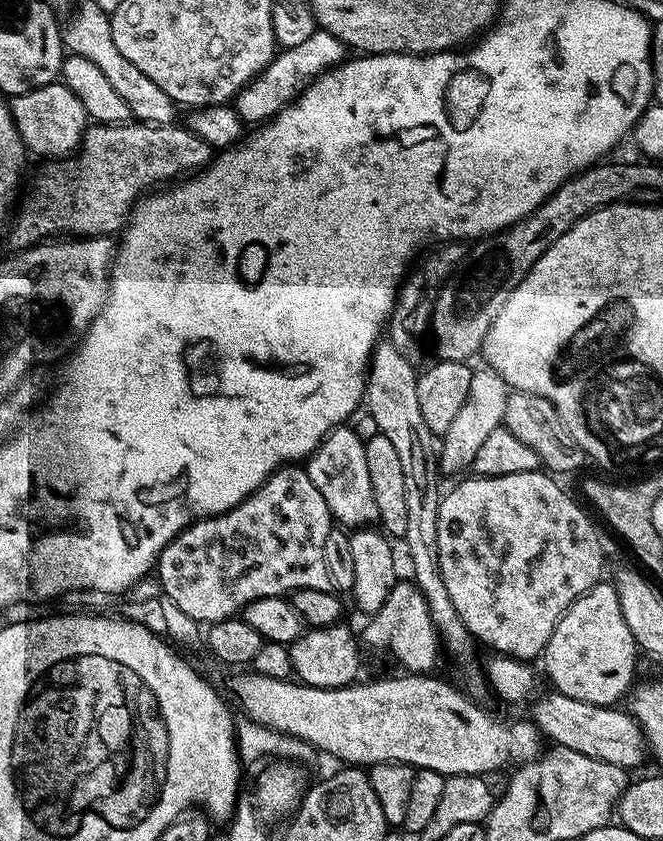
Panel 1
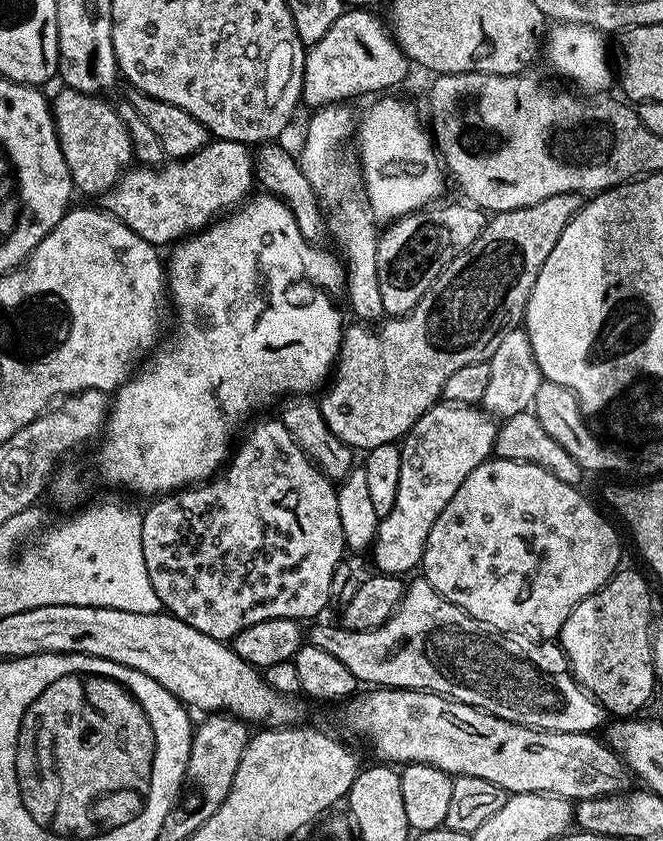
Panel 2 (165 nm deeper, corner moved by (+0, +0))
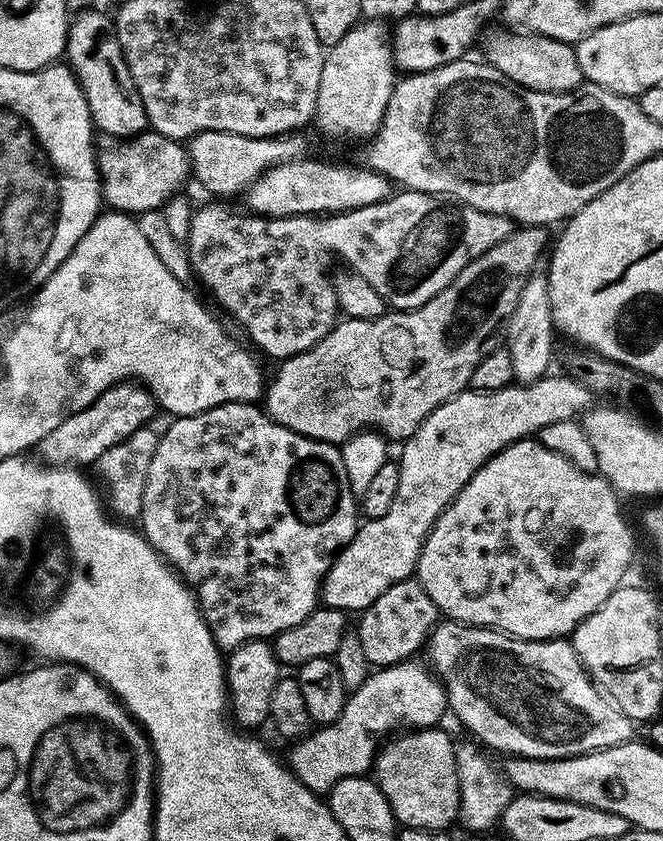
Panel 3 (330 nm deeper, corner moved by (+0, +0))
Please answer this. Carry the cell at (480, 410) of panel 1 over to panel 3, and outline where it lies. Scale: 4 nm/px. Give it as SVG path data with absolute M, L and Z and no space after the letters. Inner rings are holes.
M537 270L532 273L526 286L522 286L518 306L514 306L514 314L506 321L506 347L514 366L516 380L519 383L529 384L549 375L551 368L548 367L554 364L552 343L555 340L558 340L558 333L552 324L548 278L543 271Z

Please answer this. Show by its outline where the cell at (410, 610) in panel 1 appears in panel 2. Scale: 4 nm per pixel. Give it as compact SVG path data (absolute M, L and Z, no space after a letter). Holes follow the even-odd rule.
M417 578L413 584L409 583L405 587L402 602L382 626L369 632L355 632L336 624L316 624L312 629L309 627L306 632L307 643L338 658L338 662L342 662L342 666L346 666L346 670L350 670L350 674L354 674L361 685L436 692L451 700L481 708L491 716L506 718L522 726L545 728L547 732L595 733L596 727L605 723L604 709L577 684L563 652L555 643L540 643L527 640L525 636L509 636L507 632L485 628L470 618L470 614L454 606L454 602L446 602L446 598L442 598L442 594L438 594L426 579Z

